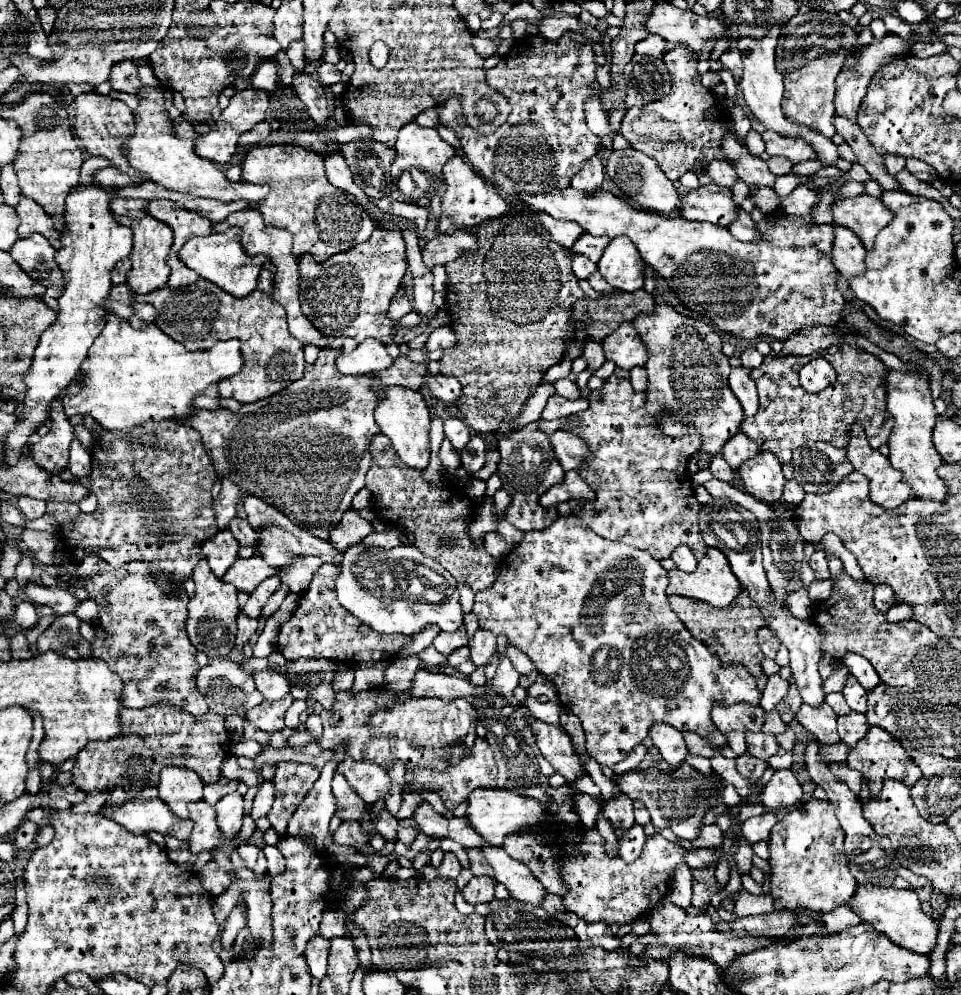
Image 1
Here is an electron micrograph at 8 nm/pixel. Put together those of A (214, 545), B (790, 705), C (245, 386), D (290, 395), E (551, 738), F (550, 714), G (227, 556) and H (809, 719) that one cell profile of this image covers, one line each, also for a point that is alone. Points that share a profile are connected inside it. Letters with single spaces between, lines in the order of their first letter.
A G
B
C
D
E
F
H

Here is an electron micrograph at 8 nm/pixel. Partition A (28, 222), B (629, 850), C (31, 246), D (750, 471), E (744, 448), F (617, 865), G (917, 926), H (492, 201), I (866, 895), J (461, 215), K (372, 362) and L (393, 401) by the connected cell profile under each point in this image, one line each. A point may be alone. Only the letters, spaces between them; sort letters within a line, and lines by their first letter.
A
B
C
D
E
F
G I
H J
K
L

